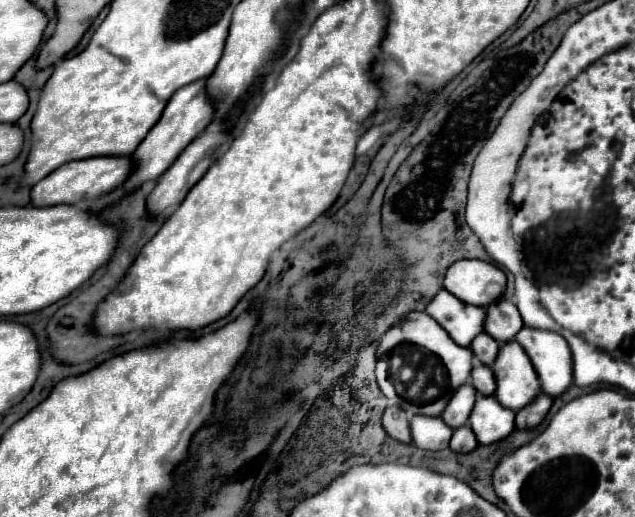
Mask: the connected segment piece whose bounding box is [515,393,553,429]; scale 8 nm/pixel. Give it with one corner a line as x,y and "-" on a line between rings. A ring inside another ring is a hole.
541,393
531,405
527,405
527,407
521,409
521,411
517,411
515,427
517,427
517,429
533,429
533,427
537,427
537,425
545,419
545,415
547,415
551,403
553,403
553,399
547,397
545,393

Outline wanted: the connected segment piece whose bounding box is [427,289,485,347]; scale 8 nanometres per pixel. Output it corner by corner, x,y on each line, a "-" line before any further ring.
445,289
439,291
435,299
427,305
427,313
461,347
469,347
469,343
481,331
485,331
485,309
461,303
455,295

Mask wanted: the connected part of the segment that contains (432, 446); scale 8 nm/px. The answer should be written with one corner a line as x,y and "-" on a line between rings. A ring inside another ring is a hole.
415,415
411,419
411,439
419,449
425,451
441,451
449,447
453,429
445,427
445,423
437,419
429,419
425,415

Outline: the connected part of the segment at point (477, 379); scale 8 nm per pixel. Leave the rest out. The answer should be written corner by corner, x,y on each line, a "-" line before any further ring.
475,365
473,373
471,373
471,383
477,389
477,393
481,393
481,395
493,395
495,393
495,379
493,379
493,371
489,367

